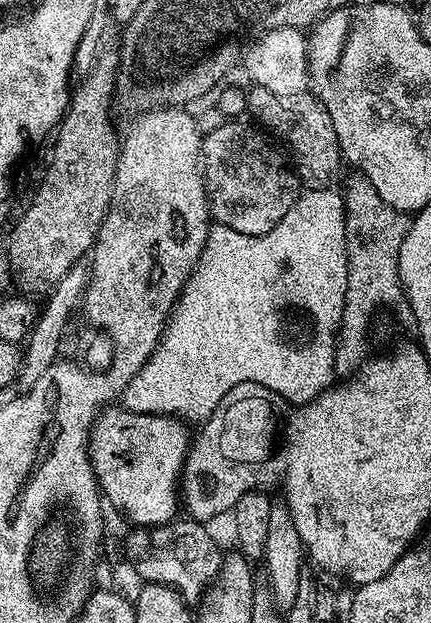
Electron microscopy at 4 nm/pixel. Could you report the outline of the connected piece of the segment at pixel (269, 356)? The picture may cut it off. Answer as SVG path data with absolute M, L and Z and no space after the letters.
M332 187L309 188L301 192L297 197L294 207L286 211L286 215L266 235L242 235L225 225L213 224L208 230L208 238L204 244L202 255L198 259L196 269L188 277L184 284L184 290L176 298L176 304L168 318L168 324L164 326L164 333L160 336L160 342L150 355L148 362L138 371L136 377L130 379L130 383L124 388L122 394L123 408L135 413L153 413L163 417L178 417L185 423L203 423L208 416L222 403L226 391L230 387L238 387L238 383L258 383L270 391L274 391L279 397L293 406L310 403L319 395L331 389L334 384L335 369L334 355L337 341L337 333L342 319L343 300L346 297L347 283L347 257L346 257L346 219L344 218L344 199Z

